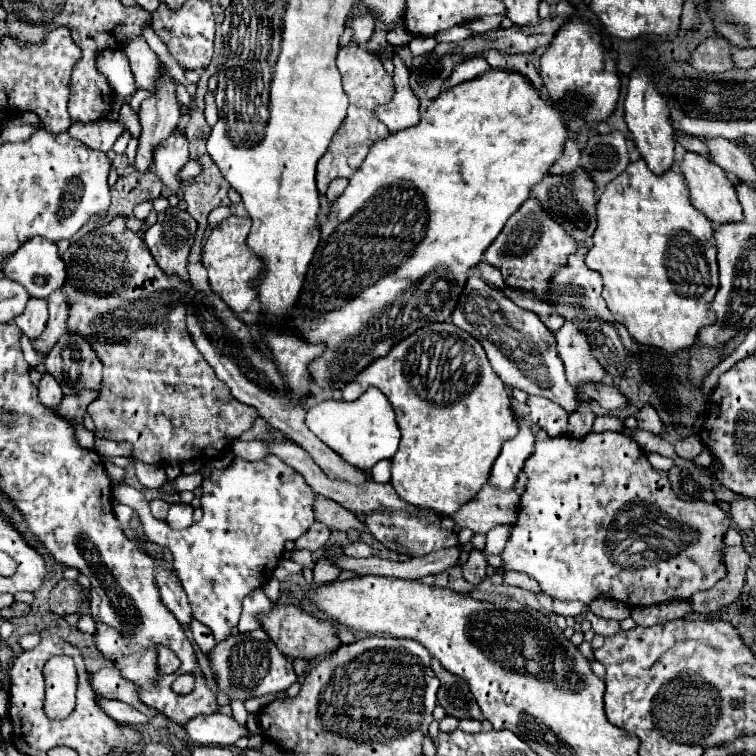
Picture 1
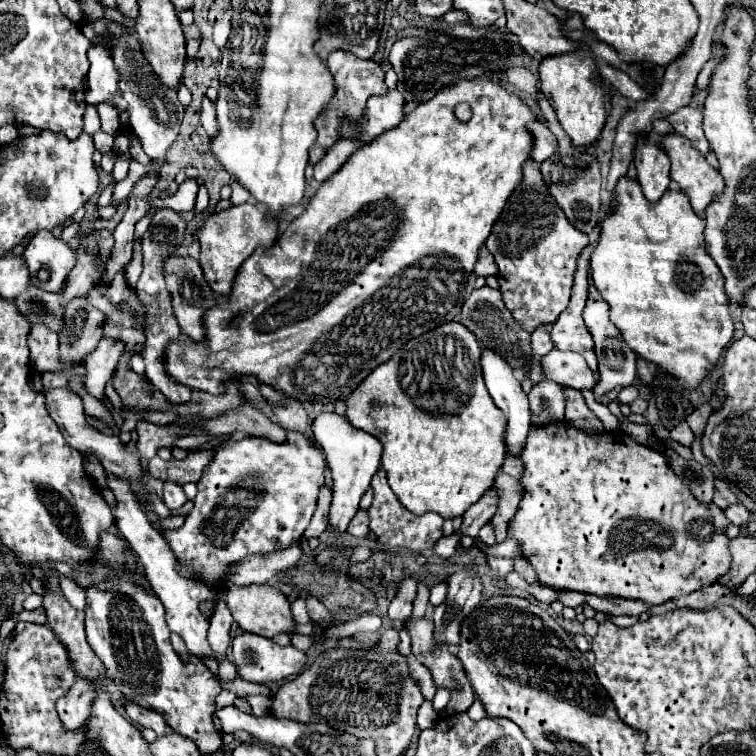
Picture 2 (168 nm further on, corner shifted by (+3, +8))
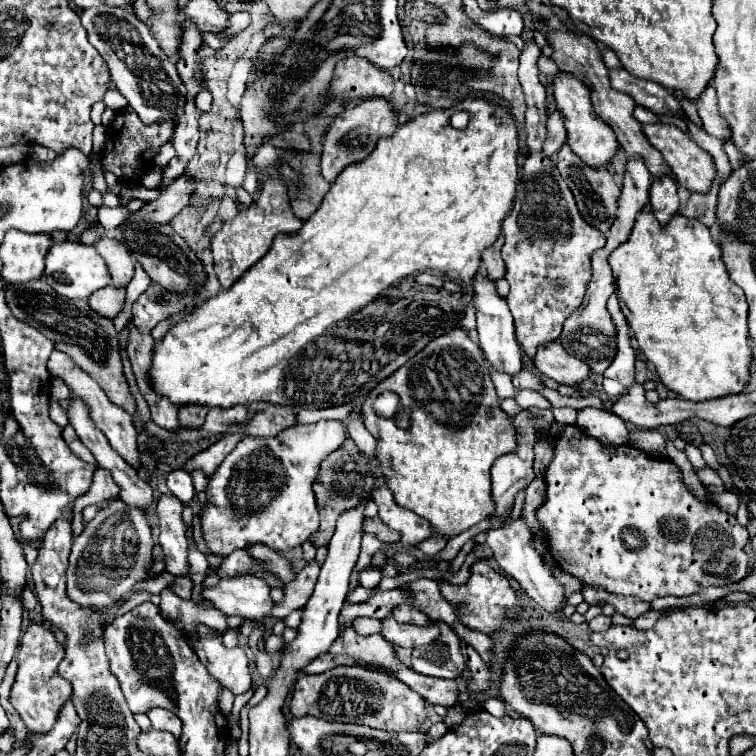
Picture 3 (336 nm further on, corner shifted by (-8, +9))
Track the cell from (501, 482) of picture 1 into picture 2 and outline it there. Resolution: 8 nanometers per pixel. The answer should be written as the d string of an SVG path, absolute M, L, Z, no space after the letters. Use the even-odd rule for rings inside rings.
M482 346L482 358L480 358L480 364L482 364L482 374L484 374L484 382L486 382L486 388L492 396L492 400L496 402L496 406L506 414L508 418L508 430L506 430L506 446L508 446L508 454L520 454L524 450L524 444L526 444L526 438L528 438L528 430L530 430L530 408L528 408L528 398L526 394L522 392L522 386L520 386L520 380L514 376L514 370L512 366L498 354L494 352L492 348L484 348Z

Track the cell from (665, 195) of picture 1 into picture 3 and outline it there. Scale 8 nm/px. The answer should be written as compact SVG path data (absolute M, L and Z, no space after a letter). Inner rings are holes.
M641 209L639 215L637 215L635 227L633 227L629 239L625 243L621 243L609 255L609 267L611 267L613 277L615 277L617 297L619 297L621 309L623 309L623 313L625 313L629 325L631 325L631 331L635 335L635 339L637 339L637 345L643 351L643 355L647 357L647 361L655 365L657 375L663 381L663 385L667 389L679 393L683 399L689 399L689 401L707 401L707 399L715 399L715 397L723 397L723 395L731 395L731 393L741 393L743 387L745 387L745 383L747 383L747 379L749 379L749 361L751 361L751 349L747 345L747 301L745 301L743 291L735 283L731 283L729 271L727 271L725 263L723 263L721 249L713 241L711 233L709 233L709 227L705 227L697 219L685 217L681 213L677 213L667 225L661 227L661 223L657 221L657 217L651 215L651 213L653 213L651 209Z

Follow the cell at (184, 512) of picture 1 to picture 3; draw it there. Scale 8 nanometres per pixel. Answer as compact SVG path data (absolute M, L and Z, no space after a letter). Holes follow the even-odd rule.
M175 469L169 473L167 477L167 487L171 489L171 493L181 501L181 503L191 503L195 497L195 487L193 487L193 479L187 471L183 469Z

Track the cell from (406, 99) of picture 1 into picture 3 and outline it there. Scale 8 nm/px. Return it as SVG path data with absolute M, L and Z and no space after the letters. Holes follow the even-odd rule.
M371 97L371 99L363 99L361 103L357 103L351 109L345 109L341 115L337 115L333 119L333 123L327 129L327 135L323 139L323 153L321 153L321 173L323 177L333 183L337 179L337 175L343 171L343 167L347 167L349 163L361 161L365 159L375 143L381 137L389 137L391 133L395 133L399 121L397 121L397 111L393 109L391 101L385 97Z

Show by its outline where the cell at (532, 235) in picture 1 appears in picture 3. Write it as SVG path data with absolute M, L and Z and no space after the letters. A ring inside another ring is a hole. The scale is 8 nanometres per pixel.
M543 153L527 155L515 205L503 219L501 231L505 235L501 249L507 265L505 279L511 287L505 301L515 319L515 335L521 351L533 361L537 347L555 341L561 335L565 319L583 303L591 279L589 259L595 249L605 245L605 235L583 221L555 161Z

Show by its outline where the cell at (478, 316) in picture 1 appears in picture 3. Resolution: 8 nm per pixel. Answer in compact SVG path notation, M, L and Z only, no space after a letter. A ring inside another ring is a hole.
M595 407L579 409L577 427L605 445L623 445L629 439L629 429L625 421L619 415L605 409L595 409Z

